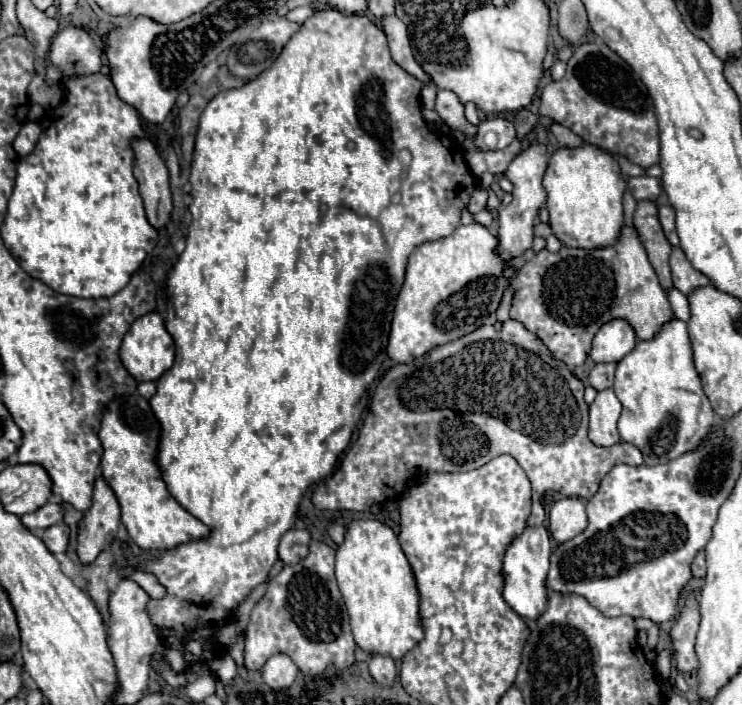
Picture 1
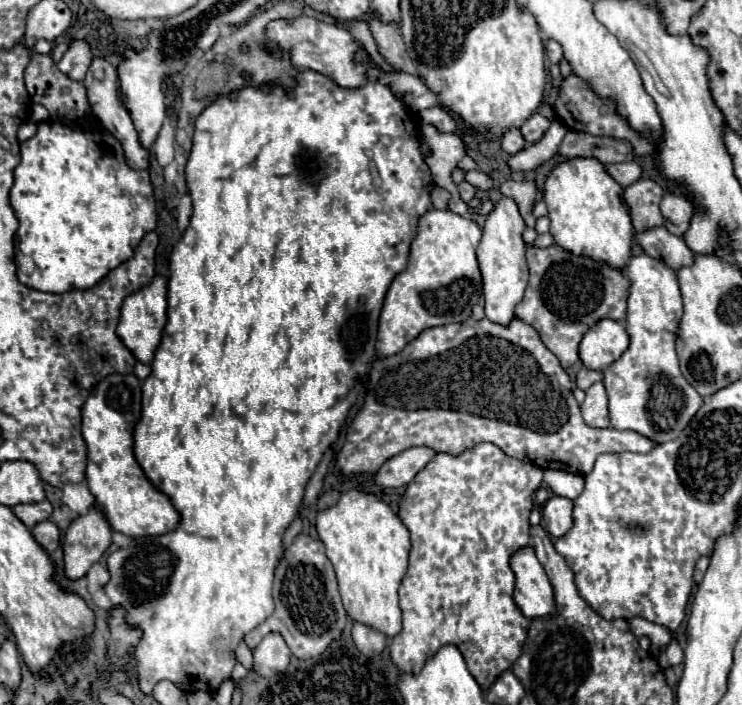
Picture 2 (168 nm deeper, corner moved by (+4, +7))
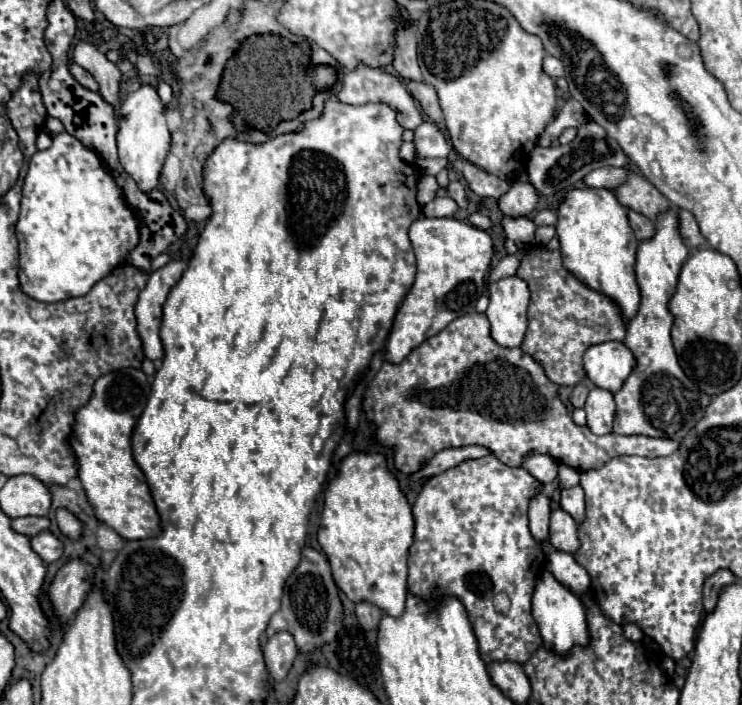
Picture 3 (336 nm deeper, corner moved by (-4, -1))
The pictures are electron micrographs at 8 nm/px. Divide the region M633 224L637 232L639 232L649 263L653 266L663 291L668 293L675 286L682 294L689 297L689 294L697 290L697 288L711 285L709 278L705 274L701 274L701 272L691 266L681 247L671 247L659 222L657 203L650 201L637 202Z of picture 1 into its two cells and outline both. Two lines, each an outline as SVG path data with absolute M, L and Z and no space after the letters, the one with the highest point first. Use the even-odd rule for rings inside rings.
M637 202L633 224L641 238L649 263L653 266L659 284L668 293L673 288L670 269L670 256L673 248L665 236L658 218L658 205L655 202Z
M681 247L673 248L670 256L670 269L673 285L687 297L697 288L711 285L705 274L701 274L691 266Z

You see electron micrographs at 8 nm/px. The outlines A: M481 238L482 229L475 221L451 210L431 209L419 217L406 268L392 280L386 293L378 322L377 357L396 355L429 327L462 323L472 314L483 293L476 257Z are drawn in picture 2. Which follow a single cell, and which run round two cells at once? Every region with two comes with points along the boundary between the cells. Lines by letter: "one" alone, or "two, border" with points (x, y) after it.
A: one

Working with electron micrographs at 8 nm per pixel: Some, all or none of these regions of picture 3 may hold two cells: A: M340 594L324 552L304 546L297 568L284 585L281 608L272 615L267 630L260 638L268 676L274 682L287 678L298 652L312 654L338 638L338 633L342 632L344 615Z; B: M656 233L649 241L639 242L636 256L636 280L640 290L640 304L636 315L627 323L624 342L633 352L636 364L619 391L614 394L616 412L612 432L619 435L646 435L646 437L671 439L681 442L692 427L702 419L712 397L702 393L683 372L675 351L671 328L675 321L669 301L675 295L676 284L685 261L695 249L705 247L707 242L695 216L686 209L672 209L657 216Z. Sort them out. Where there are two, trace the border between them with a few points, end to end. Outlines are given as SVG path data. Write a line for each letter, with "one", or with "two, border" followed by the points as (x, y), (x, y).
A: two, border (263, 645), (275, 632), (284, 630), (293, 638), (298, 651)
B: two, border (676, 209), (678, 234), (691, 252)

